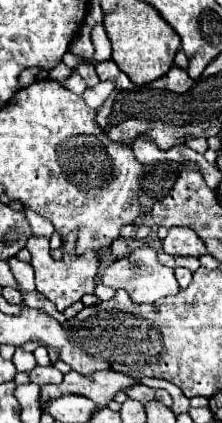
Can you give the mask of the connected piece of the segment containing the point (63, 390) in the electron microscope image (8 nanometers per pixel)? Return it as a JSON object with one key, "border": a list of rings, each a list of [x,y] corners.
{"border":[[[71,371],[65,375],[61,385],[43,385],[39,395],[39,405],[45,407],[47,401],[53,401],[63,395],[83,395],[97,405],[109,405],[113,395],[117,391],[123,391],[125,387],[135,385],[137,381],[123,375],[121,371],[95,371],[93,375],[81,375],[77,371]]]}

